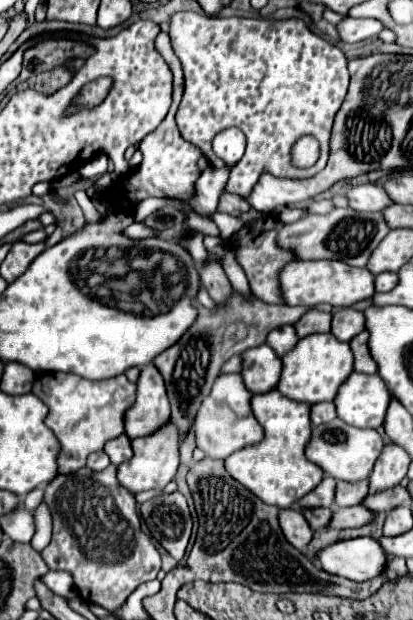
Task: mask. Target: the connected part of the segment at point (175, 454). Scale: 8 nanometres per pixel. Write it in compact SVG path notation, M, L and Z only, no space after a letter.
M167 422L165 426L161 426L161 430L155 430L153 434L149 434L145 438L131 440L131 446L133 446L135 454L133 454L131 460L127 460L119 466L119 472L117 472L119 482L135 494L143 492L143 490L163 488L177 474L177 468L179 468L179 440L181 440L181 434L173 426L173 422Z

